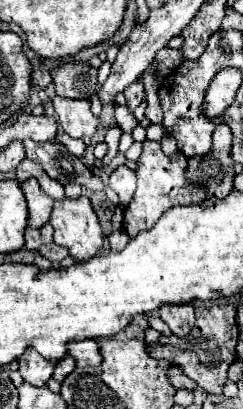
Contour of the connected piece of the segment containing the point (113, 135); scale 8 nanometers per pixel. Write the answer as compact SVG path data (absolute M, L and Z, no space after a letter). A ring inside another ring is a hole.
M113 127L106 133L105 142L108 145L108 152L102 159L103 166L107 166L108 164L110 164L111 160L118 153L118 145L122 133L122 130L118 127Z

